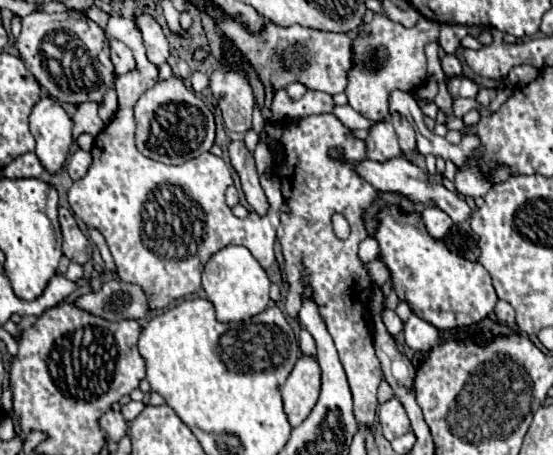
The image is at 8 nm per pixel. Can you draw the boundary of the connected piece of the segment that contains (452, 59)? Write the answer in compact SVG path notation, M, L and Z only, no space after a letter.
M444 55L442 59L442 69L448 77L454 77L454 75L460 75L462 73L462 61L456 57L456 55Z

